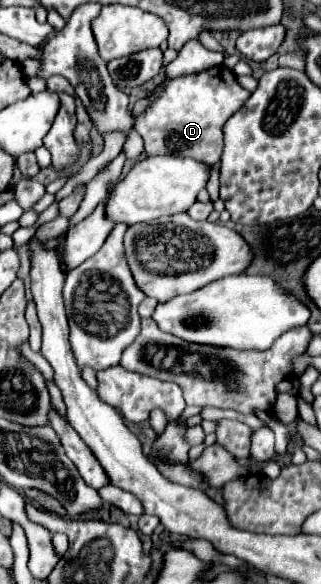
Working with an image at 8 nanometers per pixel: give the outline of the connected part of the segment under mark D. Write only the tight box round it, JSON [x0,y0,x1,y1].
[135,66,251,166]

